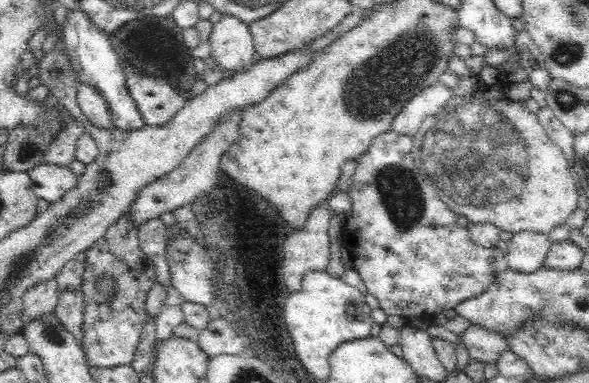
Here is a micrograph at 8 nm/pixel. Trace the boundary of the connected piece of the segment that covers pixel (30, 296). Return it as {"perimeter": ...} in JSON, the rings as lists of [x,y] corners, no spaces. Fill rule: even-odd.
{"perimeter":[[[55,279],[37,284],[30,287],[24,295],[21,319],[24,329],[25,325],[33,323],[34,320],[40,320],[41,317],[48,316],[55,312],[58,302],[58,287]]]}

